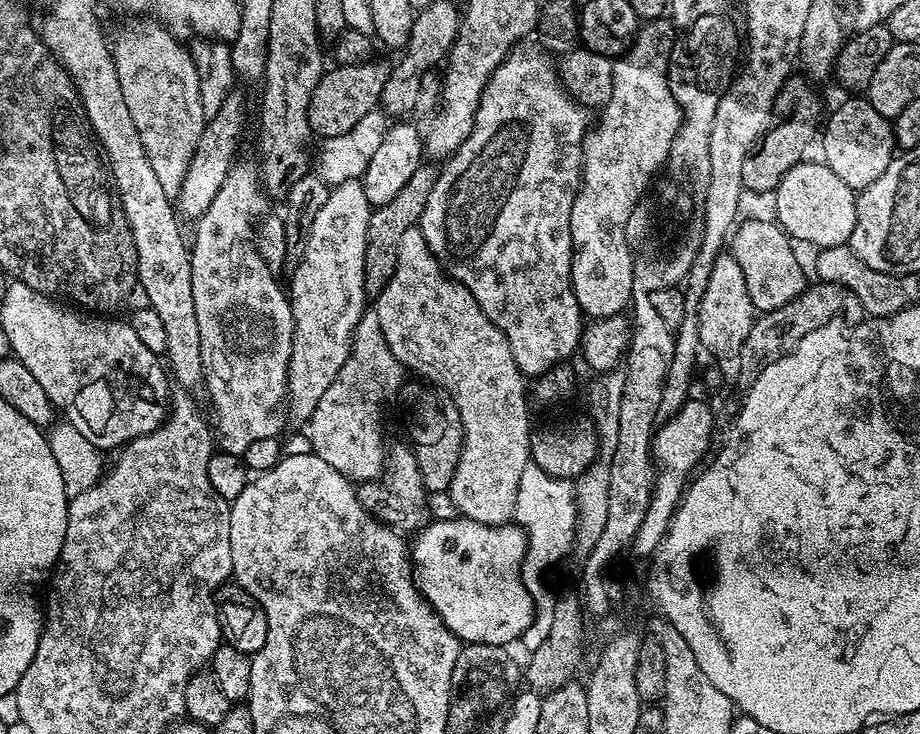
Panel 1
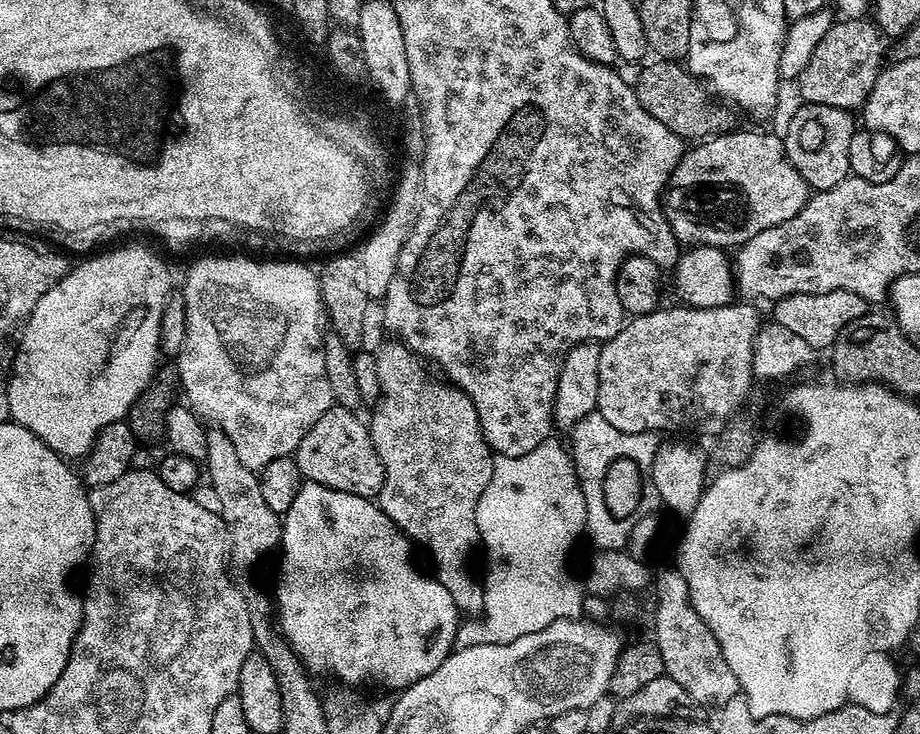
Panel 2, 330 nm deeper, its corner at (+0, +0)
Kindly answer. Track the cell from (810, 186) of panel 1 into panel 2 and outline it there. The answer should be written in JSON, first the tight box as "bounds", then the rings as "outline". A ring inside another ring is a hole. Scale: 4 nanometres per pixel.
{"bounds":[664,130,810,250],"outline":[[[733,130],[689,147],[673,170],[670,184],[664,195],[664,209],[672,232],[685,241],[696,239],[694,241],[701,245],[725,250],[738,248],[754,238],[754,234],[762,234],[762,230],[794,218],[794,214],[803,210],[810,195],[802,174],[784,153],[783,139],[779,135],[771,136],[768,132]]]}

